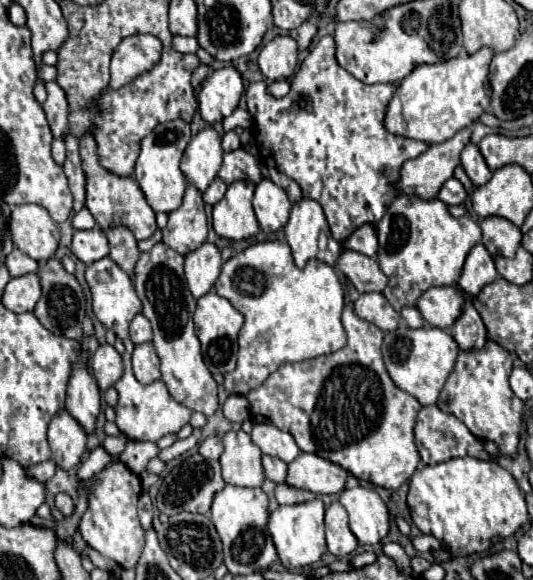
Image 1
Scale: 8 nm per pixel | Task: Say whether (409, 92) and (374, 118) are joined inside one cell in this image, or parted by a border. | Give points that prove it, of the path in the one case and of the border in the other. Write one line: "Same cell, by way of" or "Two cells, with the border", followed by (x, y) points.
Two cells, with the border (399, 84), (399, 89), (392, 97), (386, 111), (386, 129), (394, 135), (425, 141), (429, 144)

